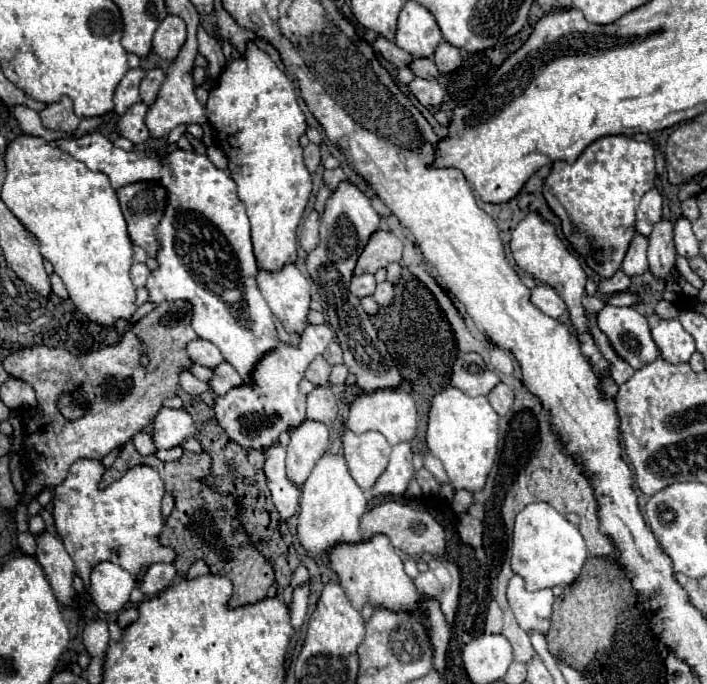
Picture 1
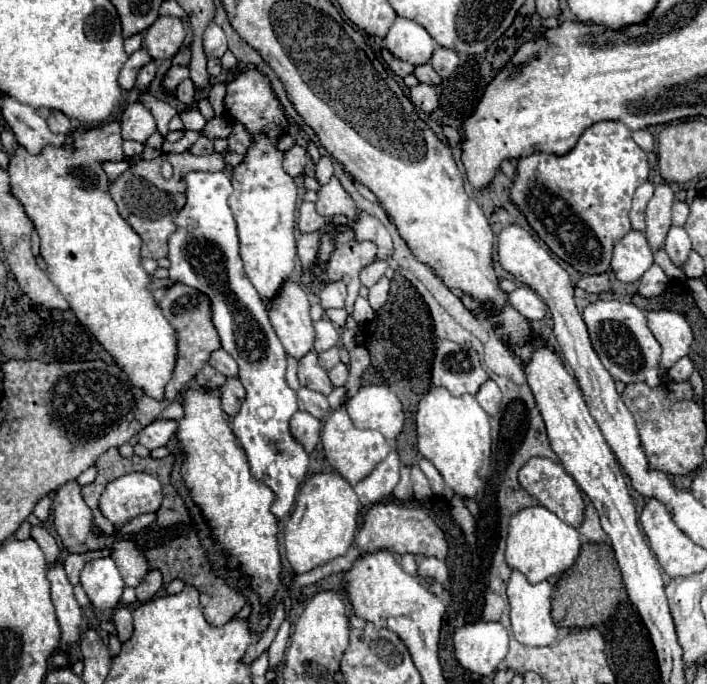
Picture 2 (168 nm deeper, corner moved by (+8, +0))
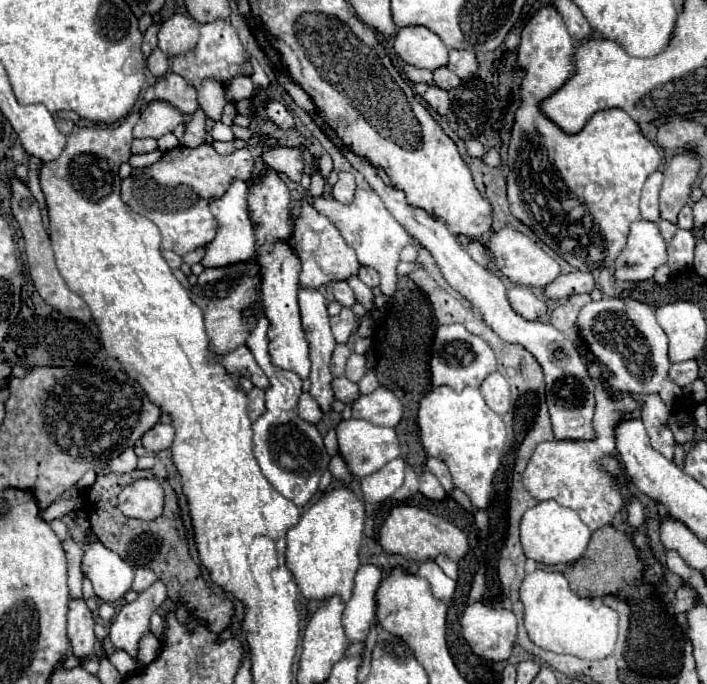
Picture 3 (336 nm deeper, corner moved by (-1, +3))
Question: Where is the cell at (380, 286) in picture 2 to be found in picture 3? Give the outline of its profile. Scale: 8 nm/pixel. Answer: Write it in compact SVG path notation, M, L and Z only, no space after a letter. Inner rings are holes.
M356 189L354 201L350 205L342 205L340 201L336 201L332 197L328 197L328 199L326 197L316 197L314 207L322 215L326 215L330 221L334 221L334 225L342 233L344 241L350 247L354 247L360 265L368 265L368 267L378 271L378 275L382 279L382 283L380 283L382 293L384 295L394 295L398 282L396 275L398 255L400 255L402 247L408 243L408 235L406 235L406 229L384 207L382 199L372 189Z

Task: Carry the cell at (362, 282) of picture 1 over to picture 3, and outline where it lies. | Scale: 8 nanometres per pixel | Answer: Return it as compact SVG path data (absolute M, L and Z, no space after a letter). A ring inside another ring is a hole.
M338 281L338 283L334 285L334 299L336 299L342 307L352 307L352 305L356 303L354 293L352 293L352 289L350 289L350 285L348 285L346 281Z

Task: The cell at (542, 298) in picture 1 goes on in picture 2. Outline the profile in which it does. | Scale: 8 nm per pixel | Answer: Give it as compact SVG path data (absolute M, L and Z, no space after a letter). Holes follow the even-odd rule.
M521 286L515 292L509 294L509 302L515 310L519 310L527 320L535 322L535 320L543 320L543 316L547 314L547 304L541 300L541 296L529 288L529 286Z

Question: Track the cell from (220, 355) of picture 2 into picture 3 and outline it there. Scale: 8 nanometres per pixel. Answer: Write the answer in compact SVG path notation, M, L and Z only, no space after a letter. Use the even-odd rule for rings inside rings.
M246 345L226 353L222 357L222 365L230 371L230 373L236 373L240 377L248 377L256 387L260 389L268 389L270 387L270 381L268 377L264 375L264 371L258 367L258 363L254 361L250 349Z

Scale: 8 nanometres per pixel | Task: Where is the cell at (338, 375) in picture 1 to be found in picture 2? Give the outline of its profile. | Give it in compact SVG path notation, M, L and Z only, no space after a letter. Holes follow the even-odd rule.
M339 362L339 364L337 364L335 368L331 368L327 374L329 374L329 378L331 378L331 382L333 382L335 386L343 386L345 380L347 380L349 370L347 370L347 366L345 366L343 362Z

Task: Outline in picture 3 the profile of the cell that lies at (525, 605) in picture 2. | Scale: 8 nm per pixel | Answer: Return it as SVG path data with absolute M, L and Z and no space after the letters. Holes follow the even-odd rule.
M536 569L528 573L520 587L520 601L524 603L524 625L530 639L554 653L570 653L582 659L602 659L614 651L618 639L618 613L600 597L578 597L566 577L558 571Z

